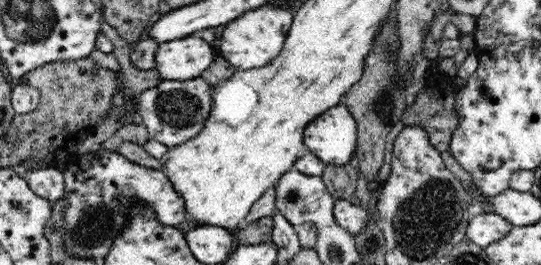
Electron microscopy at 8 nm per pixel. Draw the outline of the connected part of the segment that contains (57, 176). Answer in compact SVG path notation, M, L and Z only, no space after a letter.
M40 167L31 170L25 177L32 192L55 202L64 196L64 175L51 167Z

